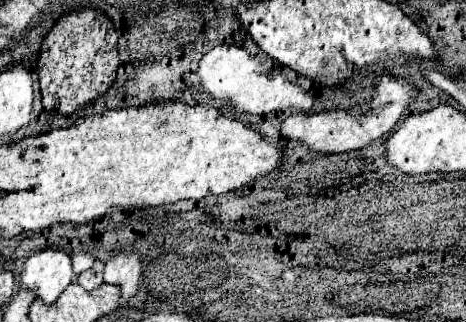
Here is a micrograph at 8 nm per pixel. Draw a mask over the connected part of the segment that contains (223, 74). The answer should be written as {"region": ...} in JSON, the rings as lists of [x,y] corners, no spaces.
{"region":[[[221,44],[209,50],[197,64],[197,76],[201,82],[201,90],[205,90],[215,100],[227,100],[227,110],[235,114],[265,116],[269,112],[292,109],[309,112],[313,106],[311,90],[303,90],[301,86],[285,80],[281,74],[271,72],[267,62],[249,56],[249,52],[235,44]]]}

